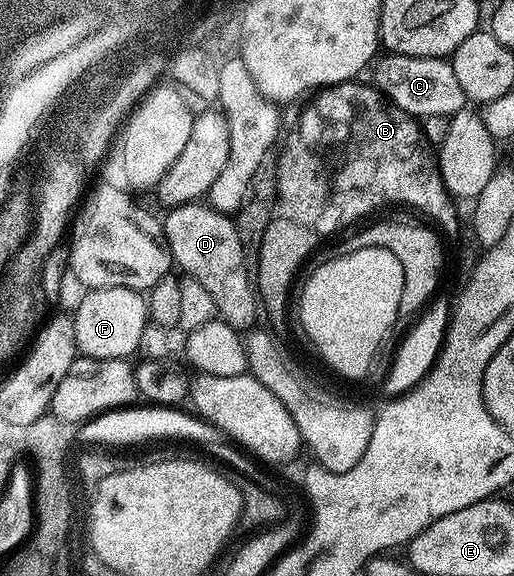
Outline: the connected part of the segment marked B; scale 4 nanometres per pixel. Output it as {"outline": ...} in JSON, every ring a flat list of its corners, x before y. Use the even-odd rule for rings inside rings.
{"outline":[[361,81,333,83,330,87,317,90,315,92,314,98,311,100,312,104,318,105,318,107,320,107,320,111,324,113,324,117,328,117,328,121,336,121,336,123,334,123,334,129,344,129,344,131,346,131,346,129,350,129,350,133,352,133,352,135,356,135,356,133,360,135,360,183,358,183,358,187,356,187,356,185,354,185,354,179,352,179,352,187,354,187,354,191,352,191,351,200,354,201,354,204,349,203,350,213,346,218,344,218,343,222,348,225,355,224,357,220,360,219,361,215,366,214,367,211,371,211,371,213,375,212,377,207,379,207,381,204,381,200,393,199,398,205,404,206,405,203,406,206,417,207,417,209,420,210,422,214,429,215,429,217,433,219,431,222,435,224,435,226,439,228,439,230,443,232,445,236,447,236,446,234,457,234,456,236,459,236,461,234,460,227,462,227,462,220,456,216,456,204,454,202,454,196,449,193,449,191,446,189,446,185,442,181,437,152,434,150,433,144,429,143,428,138,424,135,424,129,421,120,408,112,404,112,402,108,396,107,395,104,393,104,391,100,389,100,387,96,383,94,383,92,377,90,375,86,369,85,367,83,367,87,366,84,360,82]]}

